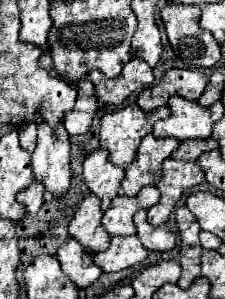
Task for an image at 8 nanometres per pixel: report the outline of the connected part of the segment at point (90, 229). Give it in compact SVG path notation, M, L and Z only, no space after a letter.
M89 194L81 202L75 218L69 224L71 238L75 238L81 246L85 246L91 252L107 250L107 246L111 242L111 236L107 234L107 230L103 230L101 218L103 218L103 212L101 212L99 198Z

